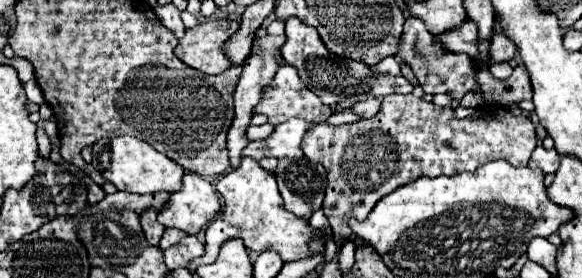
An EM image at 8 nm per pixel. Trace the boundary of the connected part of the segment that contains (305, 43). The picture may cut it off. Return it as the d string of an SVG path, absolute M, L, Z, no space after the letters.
M290 17L286 21L286 43L282 47L282 57L288 65L296 67L300 73L300 79L306 83L306 87L310 91L314 91L326 105L332 103L340 103L344 101L344 97L356 95L360 97L360 101L370 97L384 97L390 93L412 93L412 85L402 77L394 77L390 73L380 75L380 73L372 73L364 63L354 63L348 59L340 59L340 57L332 57L328 55L328 49L324 47L322 39L318 37L318 31L310 25L304 25L298 17Z

